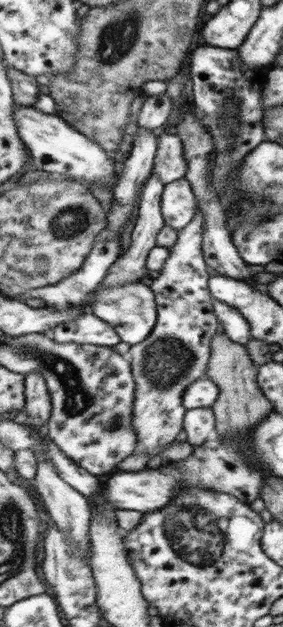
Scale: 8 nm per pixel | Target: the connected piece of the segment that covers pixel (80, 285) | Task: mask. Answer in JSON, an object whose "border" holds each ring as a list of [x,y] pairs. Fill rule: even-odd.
{"border":[[[104,229],[96,237],[91,247],[91,252],[87,255],[83,264],[74,273],[66,276],[62,281],[57,282],[57,284],[25,291],[21,298],[17,299],[24,301],[27,298],[42,298],[45,300],[47,306],[57,310],[68,311],[71,307],[80,305],[88,293],[93,293],[96,290],[98,284],[105,278],[109,267],[121,256],[119,252],[121,252],[121,239],[116,239],[115,234],[111,230]]]}

